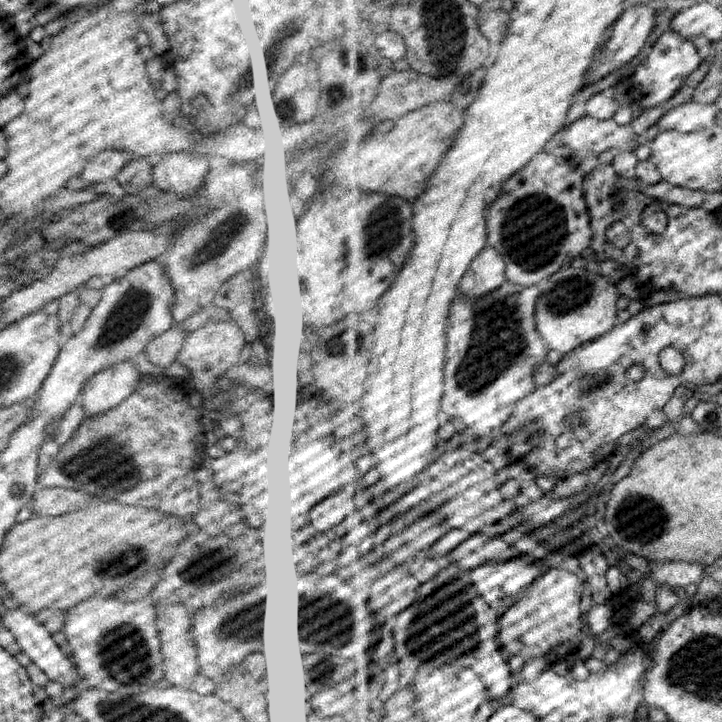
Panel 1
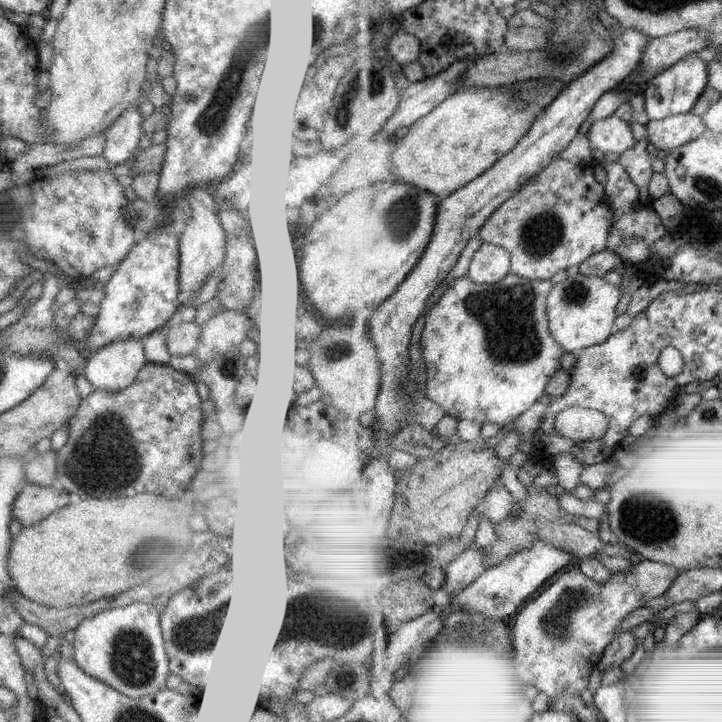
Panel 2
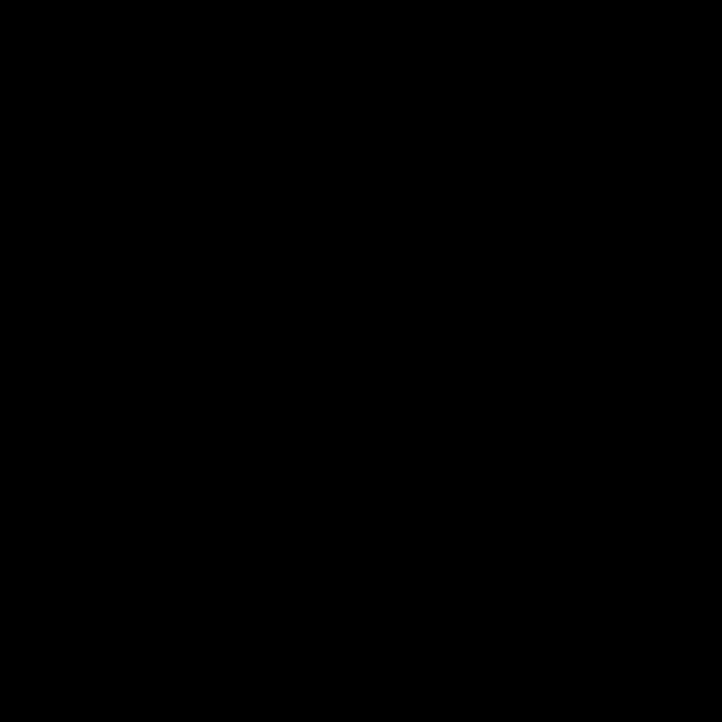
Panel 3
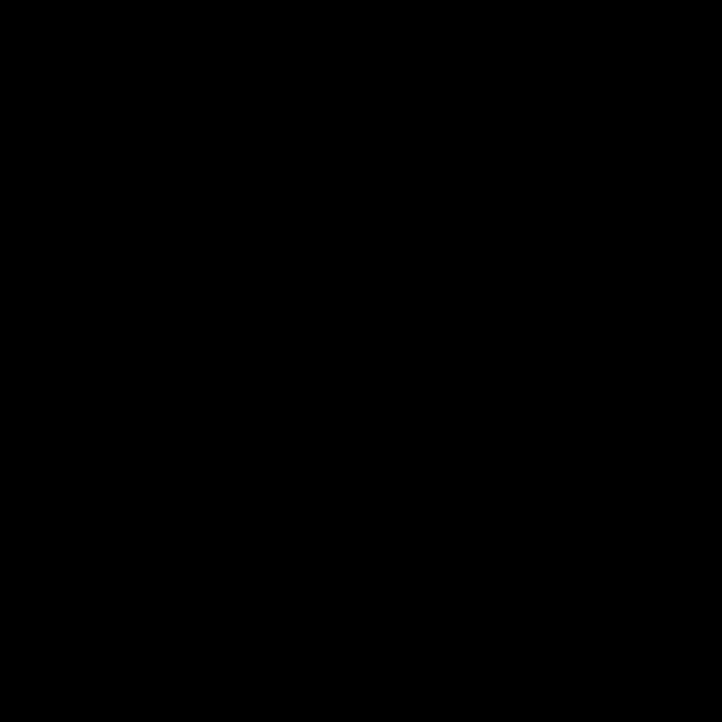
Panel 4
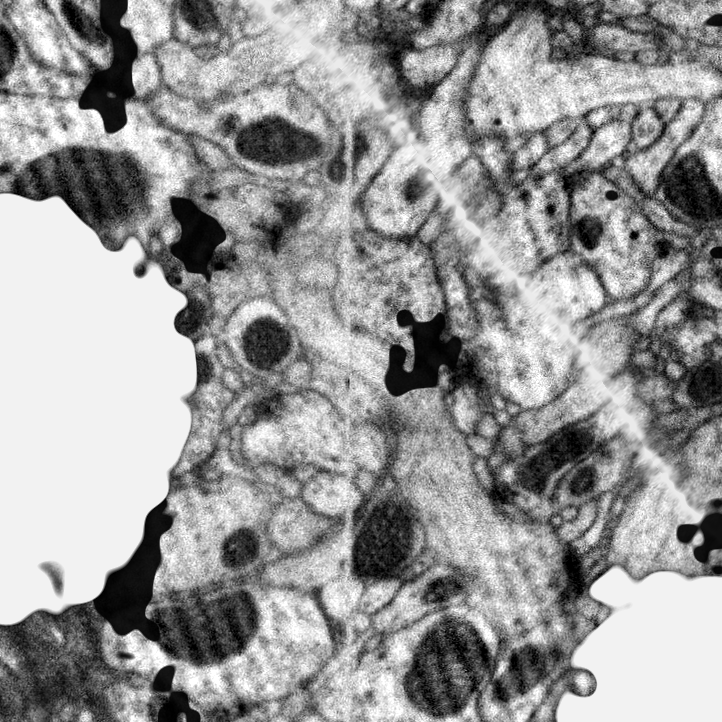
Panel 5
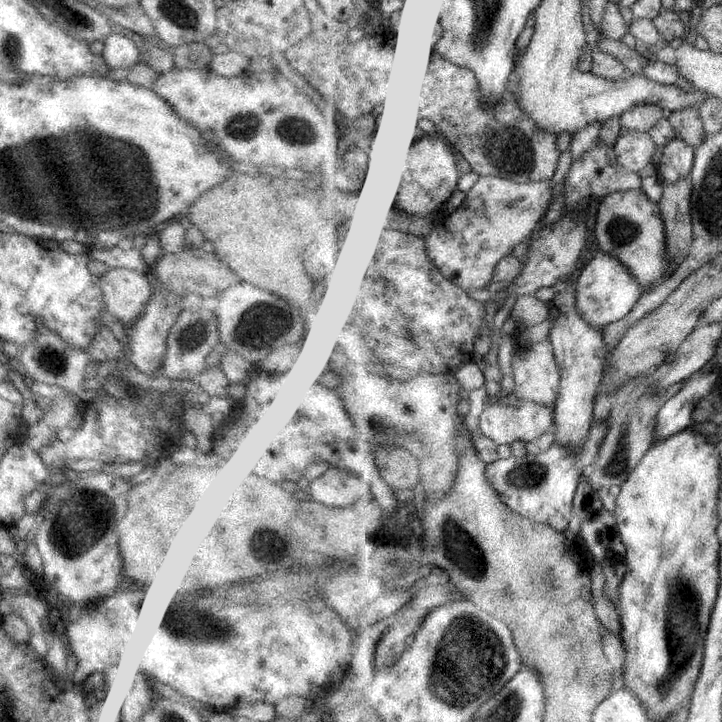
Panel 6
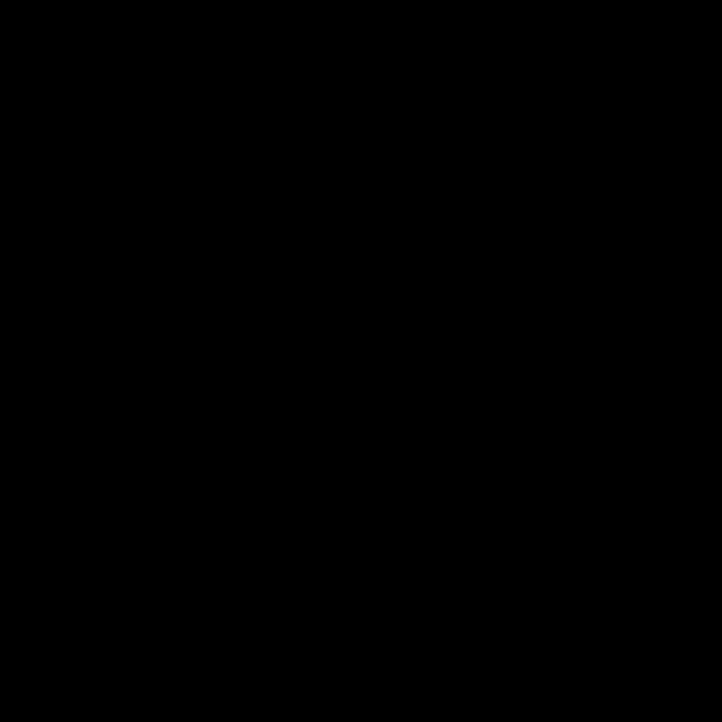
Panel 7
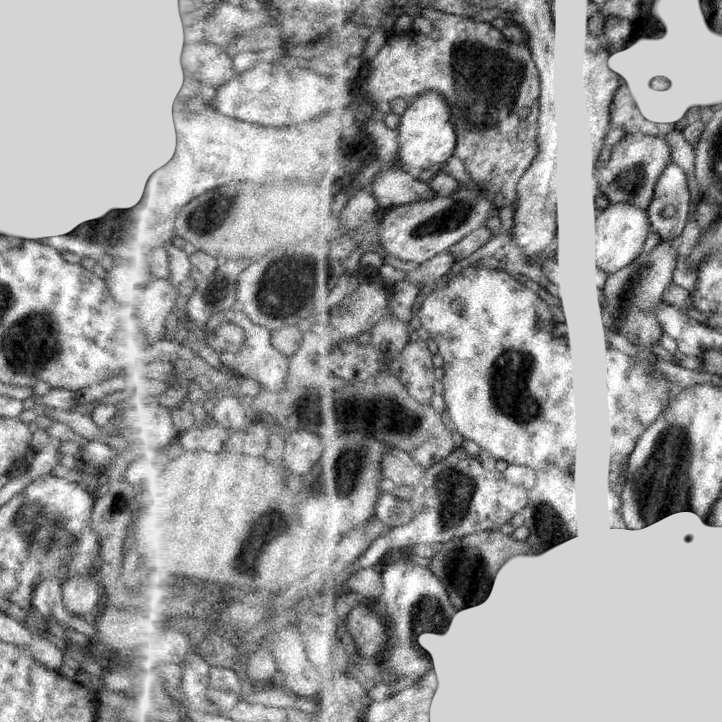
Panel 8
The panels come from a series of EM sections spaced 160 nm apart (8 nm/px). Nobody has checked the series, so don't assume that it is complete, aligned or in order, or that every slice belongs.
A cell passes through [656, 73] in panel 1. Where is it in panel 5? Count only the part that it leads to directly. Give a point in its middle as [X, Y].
[649, 127]

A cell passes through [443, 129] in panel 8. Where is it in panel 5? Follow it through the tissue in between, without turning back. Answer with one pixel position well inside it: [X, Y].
[401, 199]

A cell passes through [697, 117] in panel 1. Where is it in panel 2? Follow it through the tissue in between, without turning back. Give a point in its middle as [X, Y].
[670, 134]

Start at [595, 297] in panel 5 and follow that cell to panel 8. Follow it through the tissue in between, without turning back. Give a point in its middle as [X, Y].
[619, 234]

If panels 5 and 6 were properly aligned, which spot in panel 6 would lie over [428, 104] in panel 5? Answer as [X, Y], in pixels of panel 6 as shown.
[451, 117]

